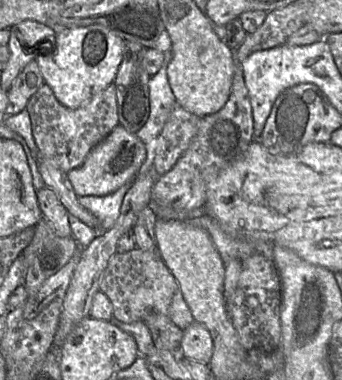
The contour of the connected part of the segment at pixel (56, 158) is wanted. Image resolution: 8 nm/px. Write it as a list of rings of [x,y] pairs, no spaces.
[[[43,83],[30,97],[26,110],[30,116],[38,153],[64,173],[79,167],[87,155],[119,124],[114,83],[76,109],[63,106],[52,89]]]

